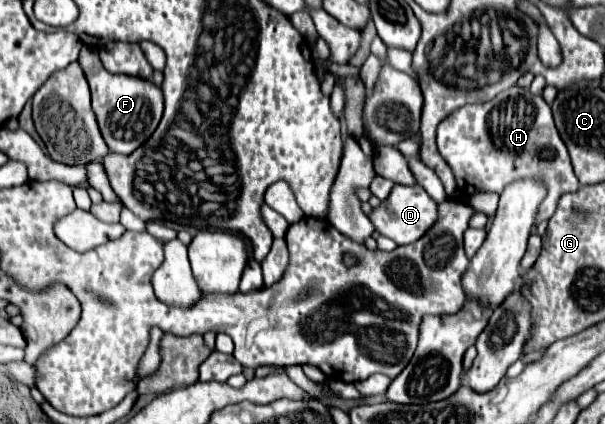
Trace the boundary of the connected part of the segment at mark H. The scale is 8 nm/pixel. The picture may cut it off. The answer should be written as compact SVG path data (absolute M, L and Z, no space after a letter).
M512 87L486 103L464 105L454 115L448 115L438 125L438 151L450 165L462 197L474 191L500 195L514 179L540 179L548 193L538 209L536 225L554 215L562 193L580 189L566 145L556 131L550 105L542 95L532 95L520 87Z

